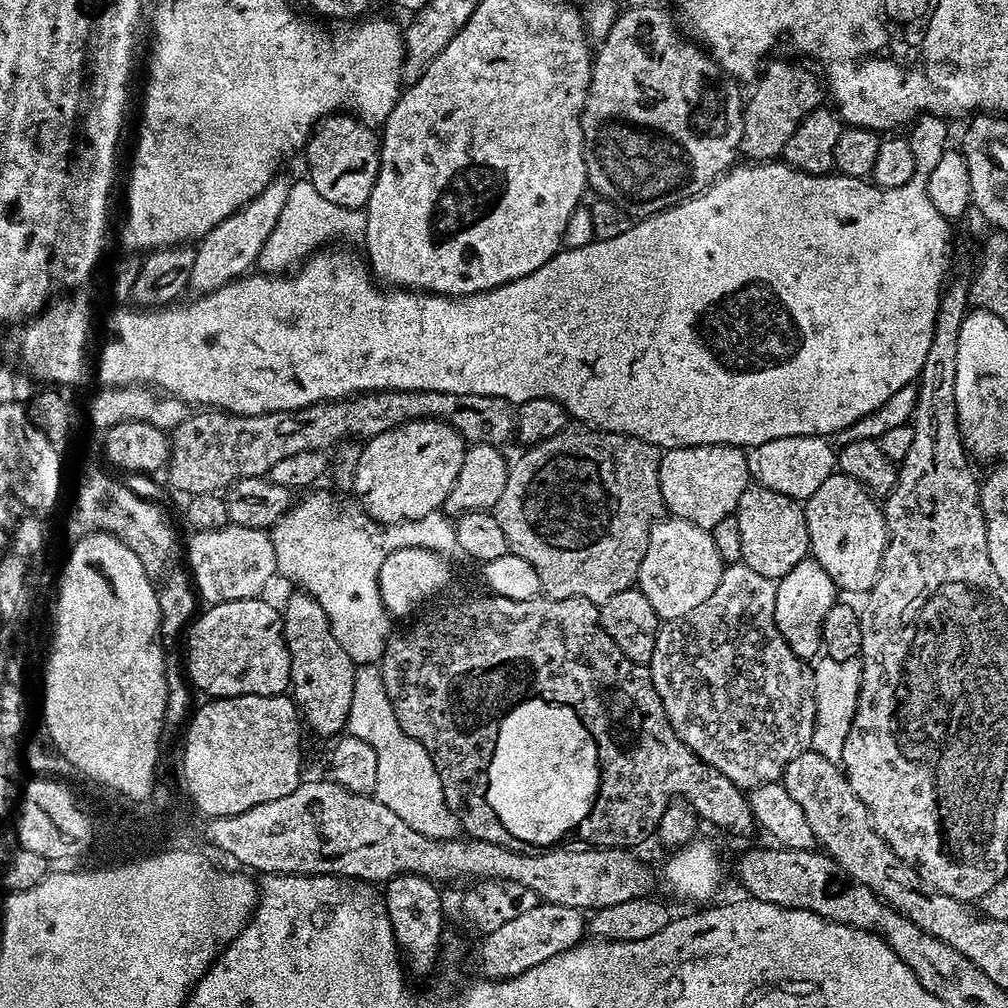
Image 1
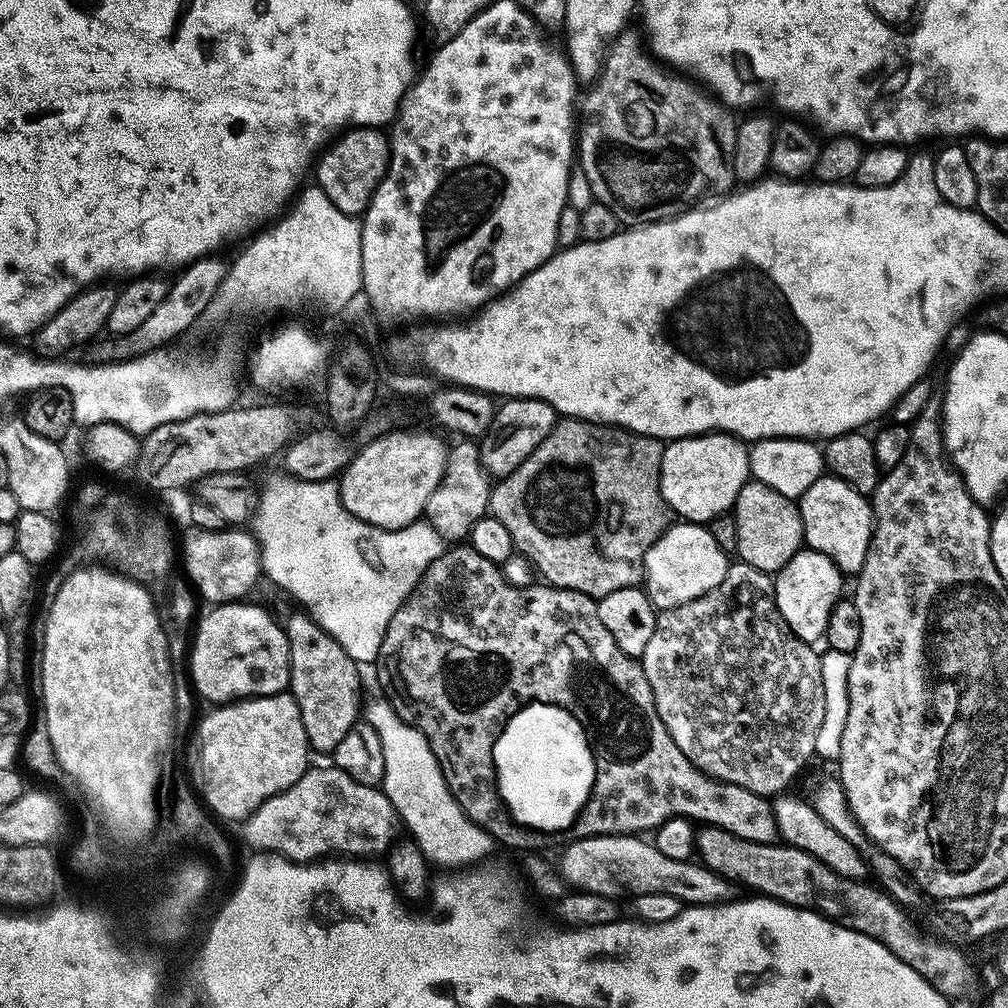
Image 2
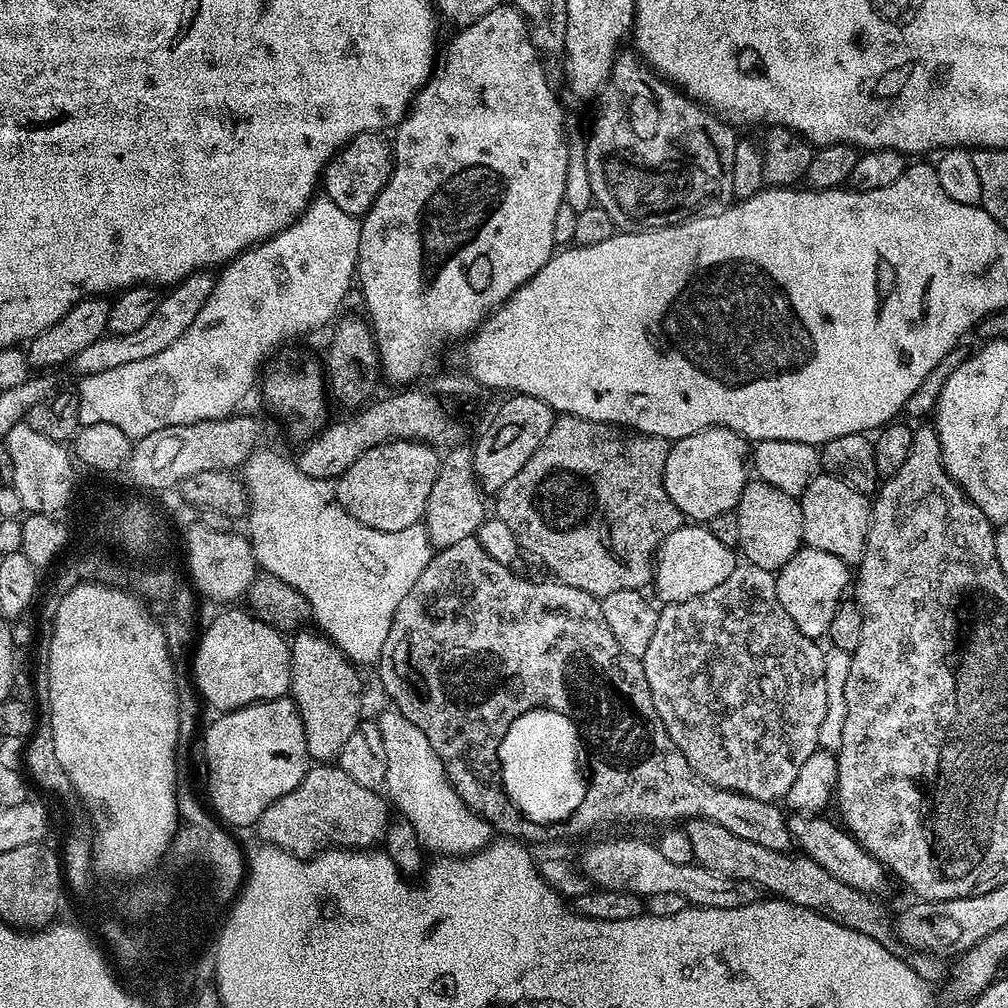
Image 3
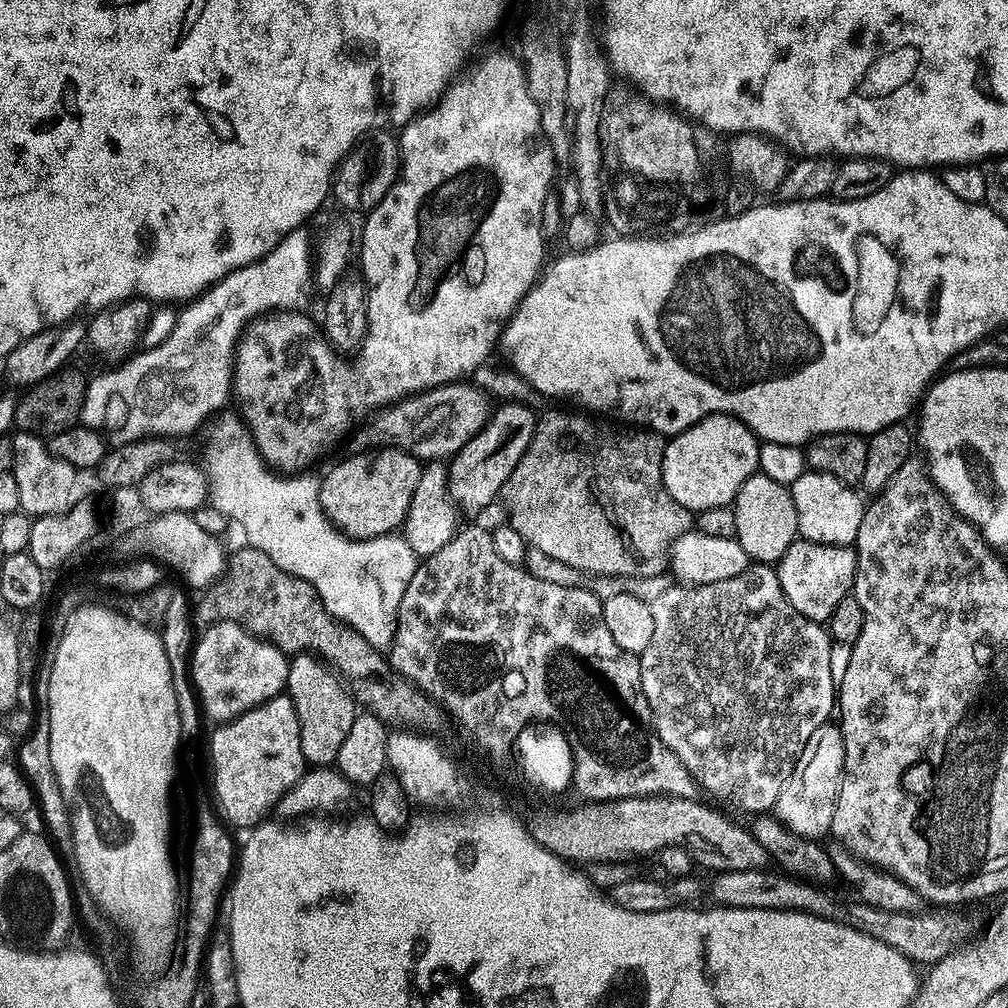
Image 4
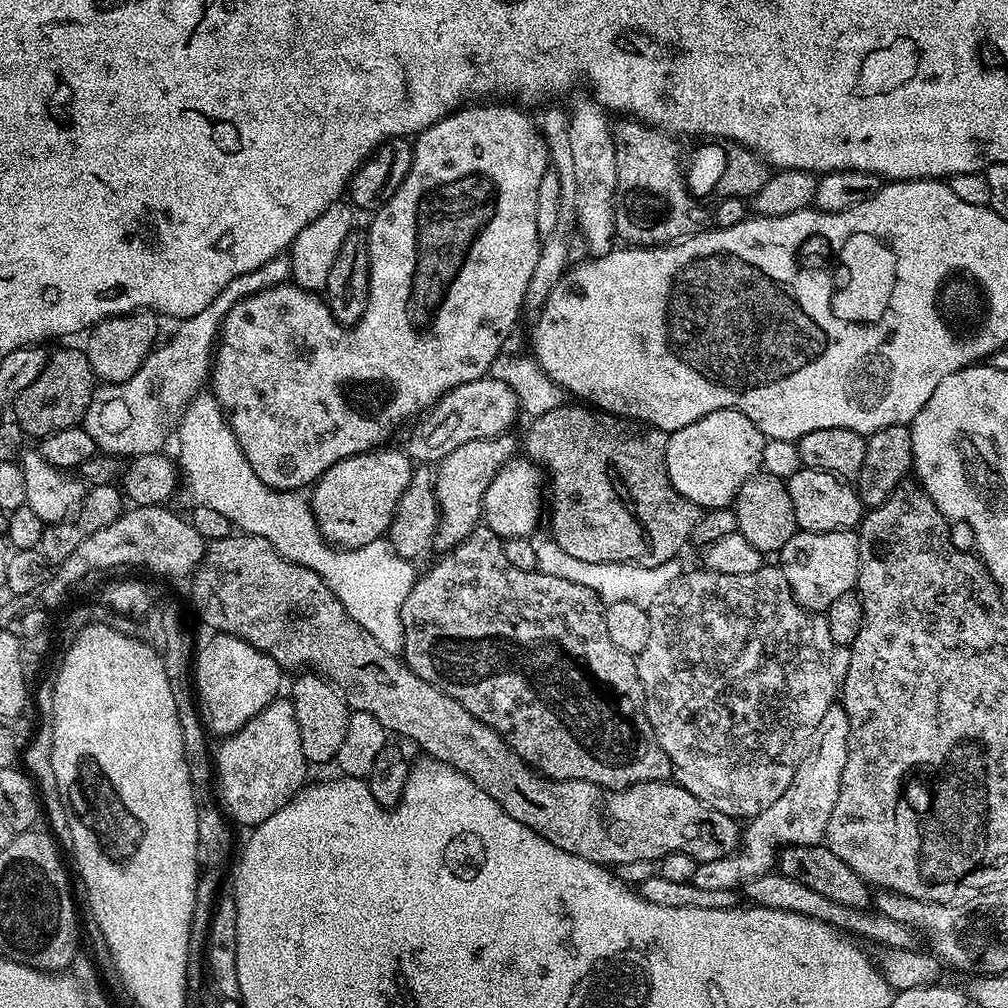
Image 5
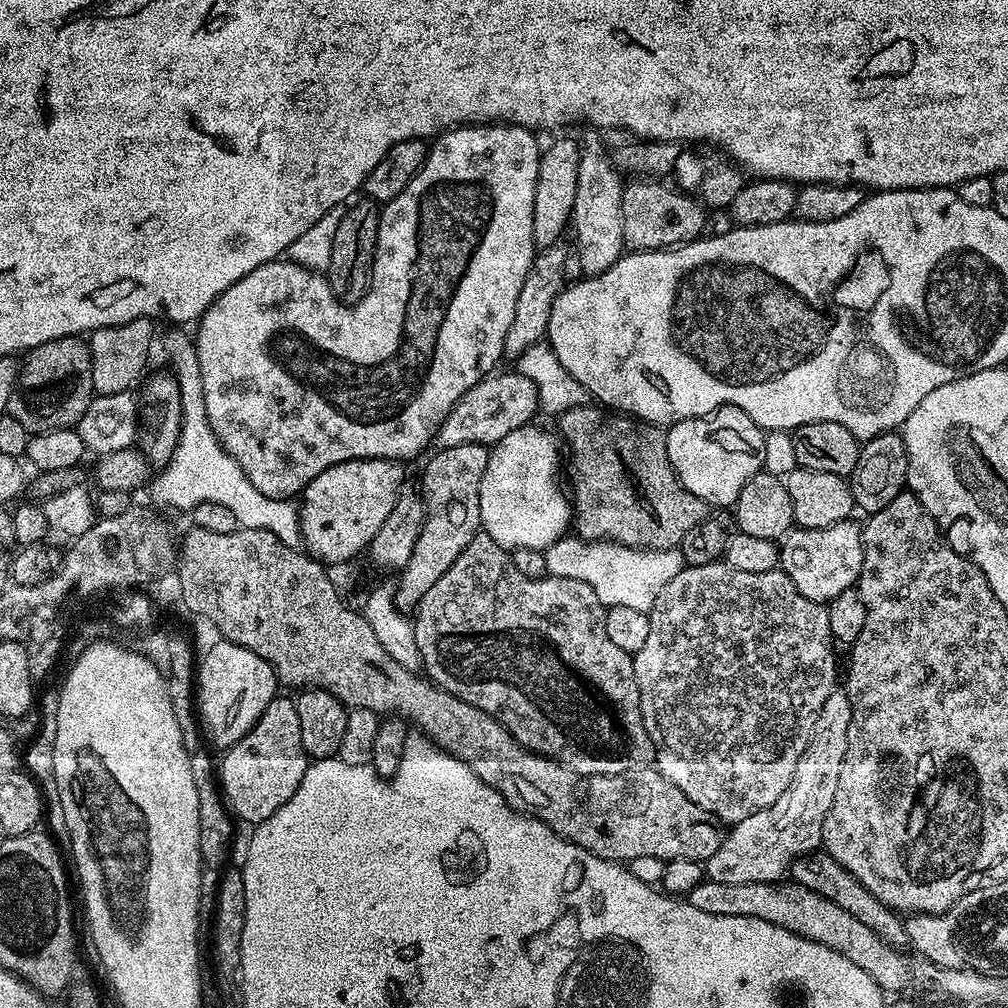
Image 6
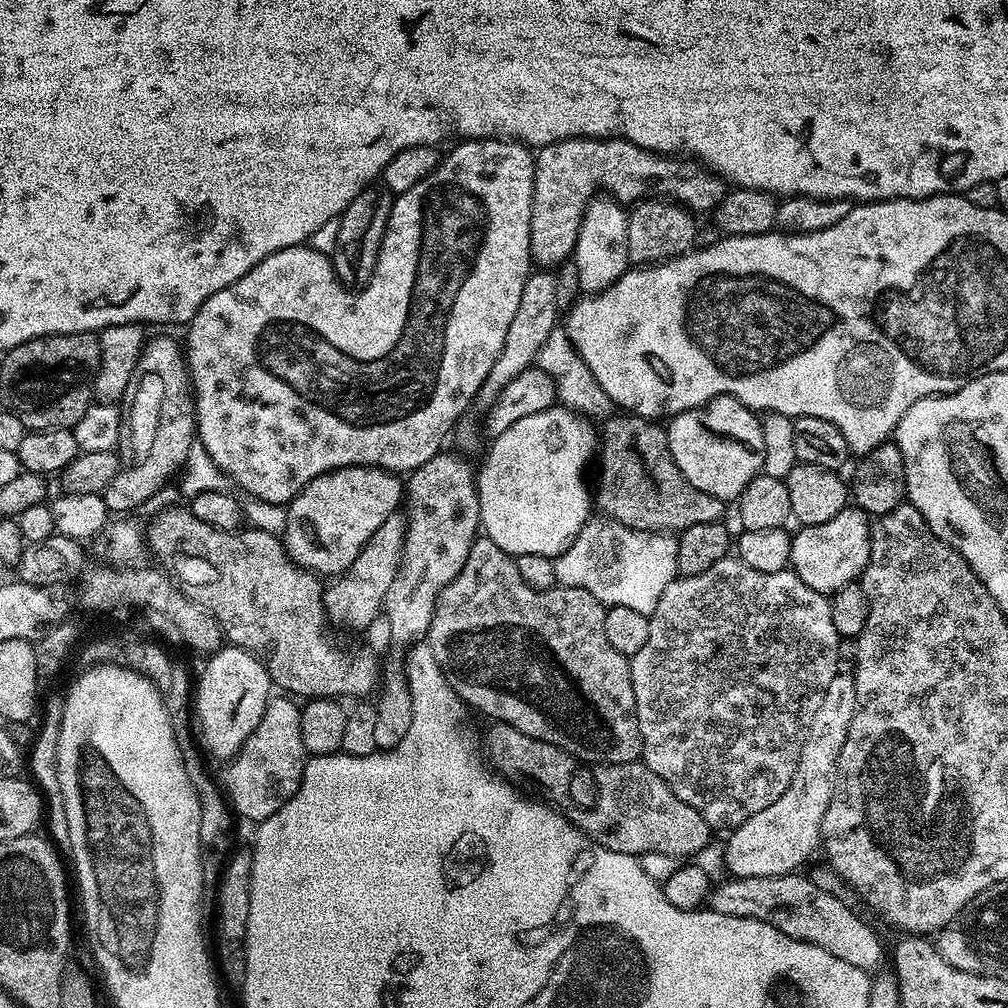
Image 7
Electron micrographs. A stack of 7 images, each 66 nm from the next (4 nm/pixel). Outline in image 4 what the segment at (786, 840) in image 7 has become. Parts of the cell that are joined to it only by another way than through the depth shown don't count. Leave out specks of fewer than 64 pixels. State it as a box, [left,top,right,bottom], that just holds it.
[774,722,846,841]

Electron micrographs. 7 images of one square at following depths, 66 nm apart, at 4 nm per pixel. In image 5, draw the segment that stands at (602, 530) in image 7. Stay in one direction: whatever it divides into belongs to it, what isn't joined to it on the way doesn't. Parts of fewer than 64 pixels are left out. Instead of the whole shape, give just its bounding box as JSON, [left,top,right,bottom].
[536,538,682,608]

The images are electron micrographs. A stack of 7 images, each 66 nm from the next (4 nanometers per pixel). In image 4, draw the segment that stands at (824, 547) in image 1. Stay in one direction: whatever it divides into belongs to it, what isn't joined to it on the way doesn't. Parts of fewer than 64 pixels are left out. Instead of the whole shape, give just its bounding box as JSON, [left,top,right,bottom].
[791,470,866,548]

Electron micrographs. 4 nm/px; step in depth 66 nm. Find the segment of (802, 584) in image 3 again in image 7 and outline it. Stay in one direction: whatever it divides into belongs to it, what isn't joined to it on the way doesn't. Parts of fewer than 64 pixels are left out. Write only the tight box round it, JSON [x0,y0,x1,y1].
[790,506,872,597]

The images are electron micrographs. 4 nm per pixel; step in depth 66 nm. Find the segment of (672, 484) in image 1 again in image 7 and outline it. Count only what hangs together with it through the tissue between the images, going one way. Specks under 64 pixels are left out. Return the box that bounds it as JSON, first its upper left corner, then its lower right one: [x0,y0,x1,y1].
[666,396,764,502]

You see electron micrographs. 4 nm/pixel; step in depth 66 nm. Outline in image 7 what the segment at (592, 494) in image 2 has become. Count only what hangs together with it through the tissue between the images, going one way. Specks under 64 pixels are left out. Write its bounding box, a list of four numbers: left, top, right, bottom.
[594,414,725,534]

